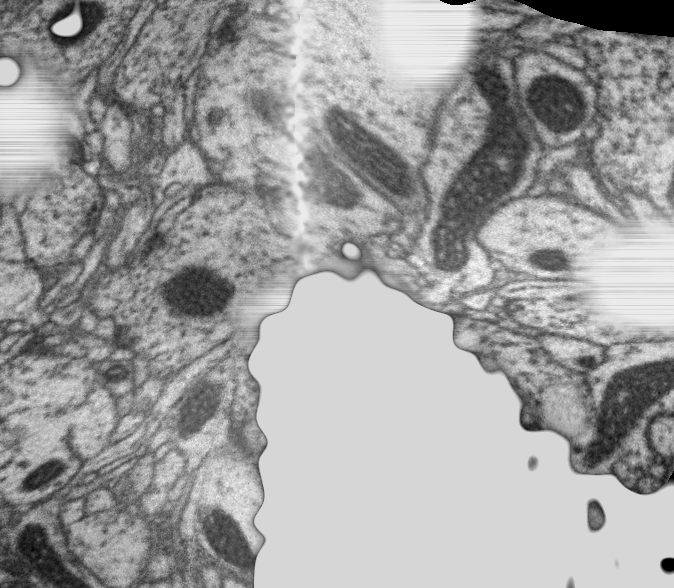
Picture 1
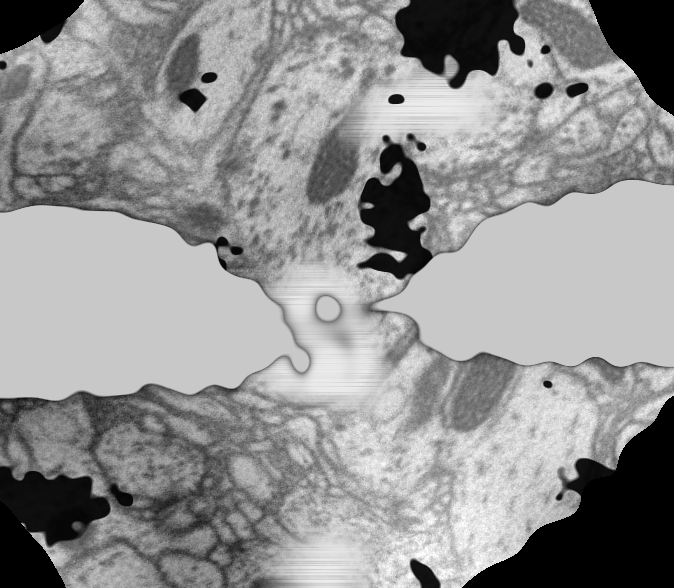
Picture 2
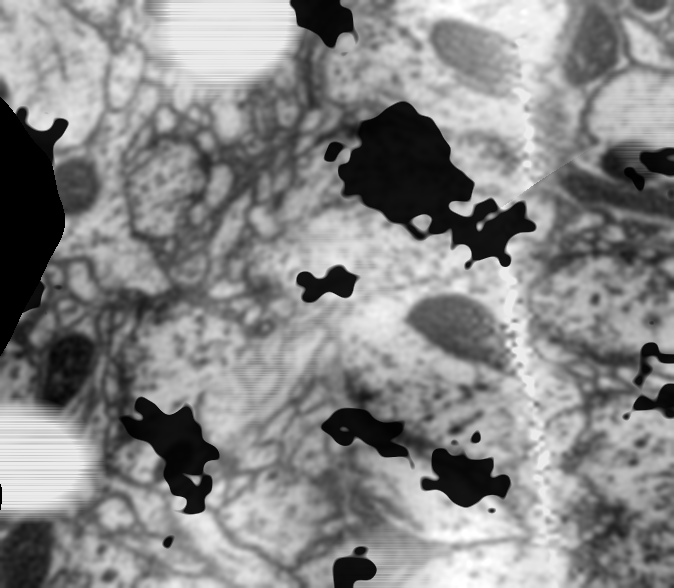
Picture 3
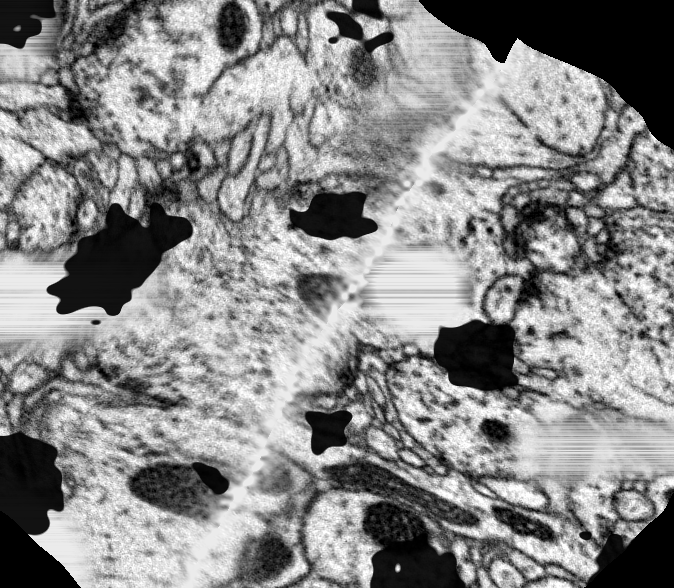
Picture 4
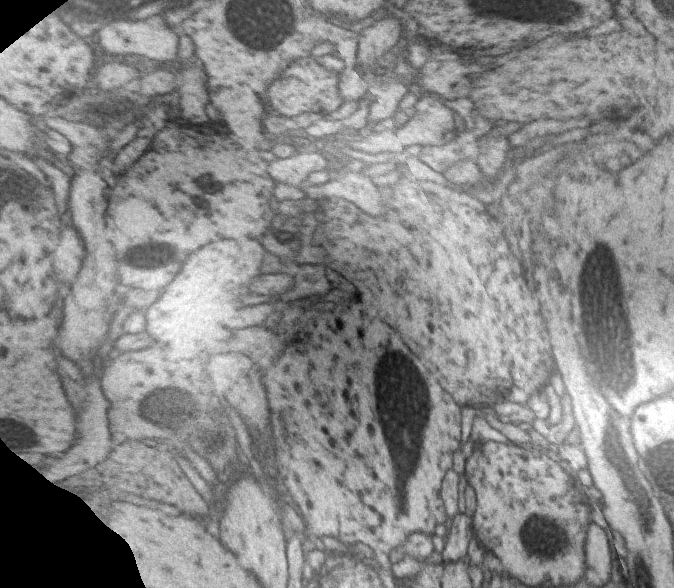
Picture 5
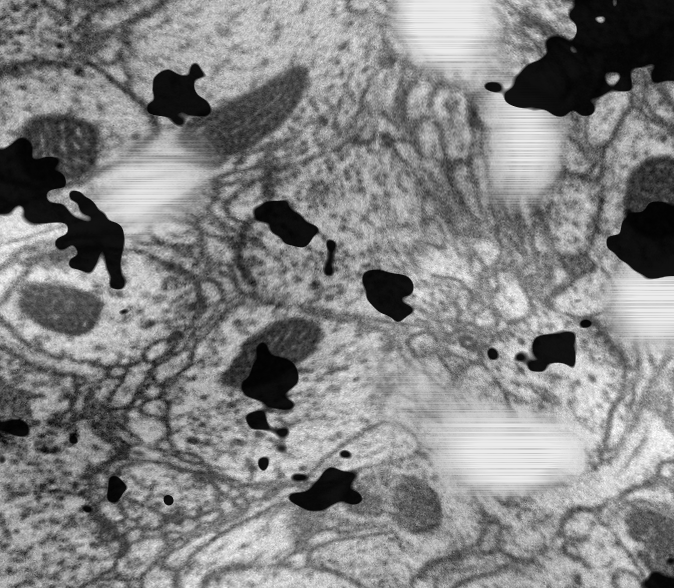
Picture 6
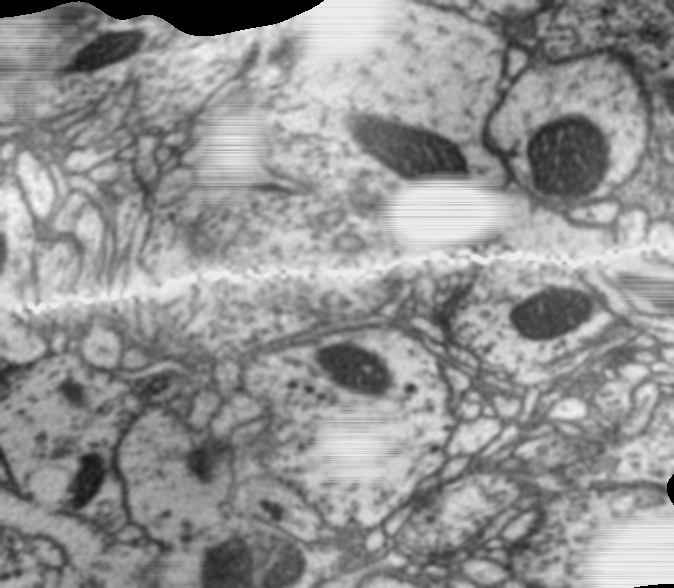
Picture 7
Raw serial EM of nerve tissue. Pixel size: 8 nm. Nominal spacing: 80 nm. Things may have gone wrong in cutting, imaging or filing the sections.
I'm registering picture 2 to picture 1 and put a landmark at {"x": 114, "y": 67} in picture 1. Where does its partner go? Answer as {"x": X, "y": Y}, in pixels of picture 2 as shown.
{"x": 287, "y": 541}

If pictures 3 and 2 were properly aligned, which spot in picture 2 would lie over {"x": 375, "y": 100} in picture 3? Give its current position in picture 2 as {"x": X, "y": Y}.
{"x": 372, "y": 407}

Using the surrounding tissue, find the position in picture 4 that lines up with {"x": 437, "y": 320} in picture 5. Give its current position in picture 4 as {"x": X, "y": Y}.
{"x": 272, "y": 326}

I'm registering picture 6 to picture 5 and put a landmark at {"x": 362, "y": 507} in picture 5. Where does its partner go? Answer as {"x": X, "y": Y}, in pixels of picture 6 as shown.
{"x": 223, "y": 439}

